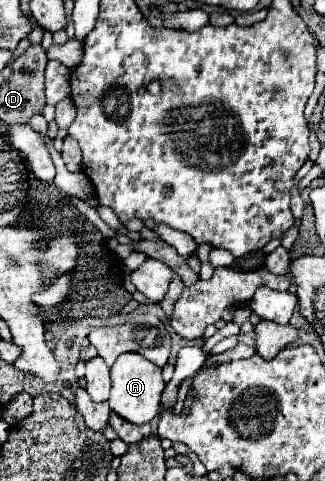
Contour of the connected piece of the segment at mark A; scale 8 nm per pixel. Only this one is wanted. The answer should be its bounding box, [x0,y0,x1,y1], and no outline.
[109,353,165,425]

